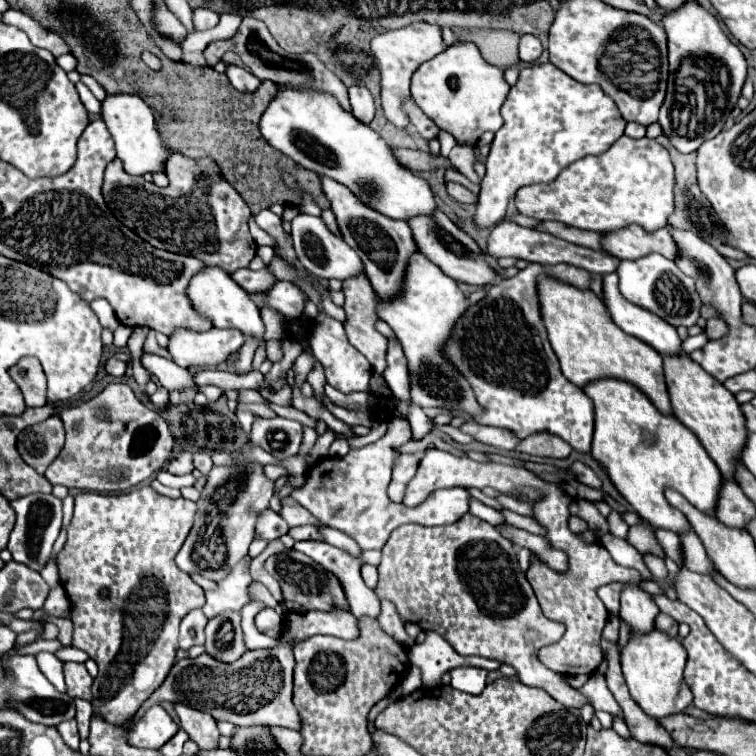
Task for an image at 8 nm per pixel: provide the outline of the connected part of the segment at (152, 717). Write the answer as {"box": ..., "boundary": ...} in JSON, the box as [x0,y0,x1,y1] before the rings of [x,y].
{"box":[129,706,179,748],"boundary":[[[153,706],[145,712],[145,716],[129,730],[129,744],[139,748],[159,748],[165,744],[179,726],[173,722],[173,718],[165,712],[163,706]]]}

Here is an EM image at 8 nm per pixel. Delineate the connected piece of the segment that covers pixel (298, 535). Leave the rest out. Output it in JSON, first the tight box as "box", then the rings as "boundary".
{"box":[287,526,323,540],"boundary":[[[295,526],[295,528],[289,528],[289,532],[287,532],[291,538],[295,538],[295,540],[309,540],[309,538],[317,538],[317,540],[323,540],[321,538],[321,534],[313,528],[313,526]]]}

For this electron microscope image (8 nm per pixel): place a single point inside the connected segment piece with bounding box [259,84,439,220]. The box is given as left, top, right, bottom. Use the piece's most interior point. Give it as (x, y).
(310, 127)

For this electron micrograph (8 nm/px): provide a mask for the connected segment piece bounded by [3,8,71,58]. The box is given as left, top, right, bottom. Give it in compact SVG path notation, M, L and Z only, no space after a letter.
M9 8L3 14L3 22L11 24L11 26L17 26L19 30L23 30L29 36L31 44L35 44L37 48L49 50L55 58L61 56L61 54L69 54L71 52L69 46L65 44L65 40L61 40L61 36L57 36L55 32L47 32L41 24L37 24L37 20L33 20L31 16L27 16L21 10Z

